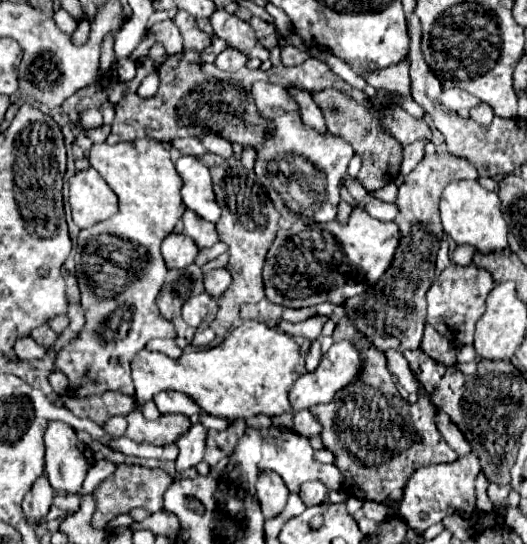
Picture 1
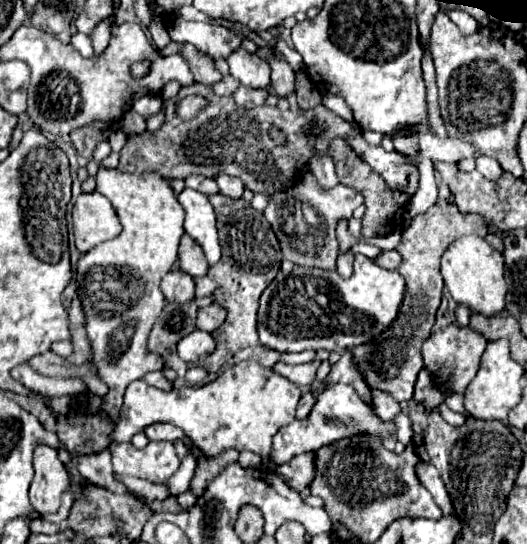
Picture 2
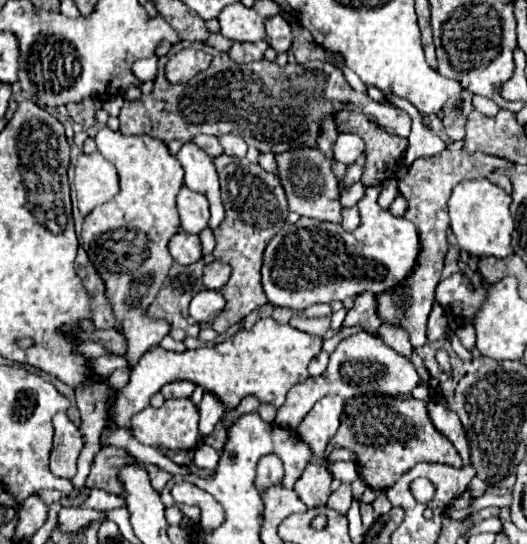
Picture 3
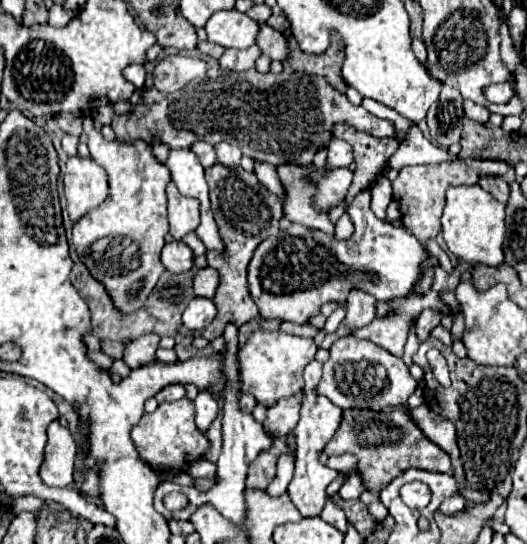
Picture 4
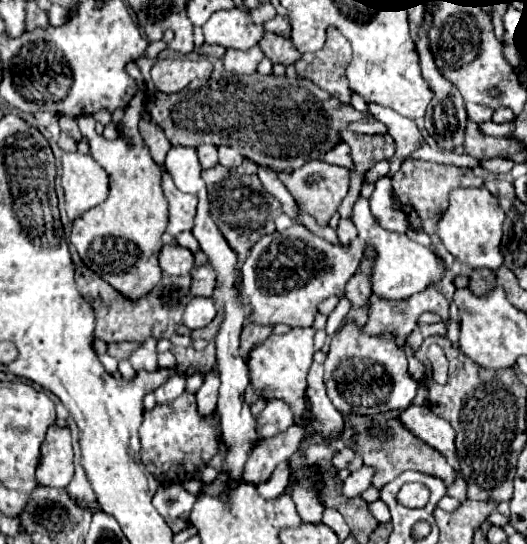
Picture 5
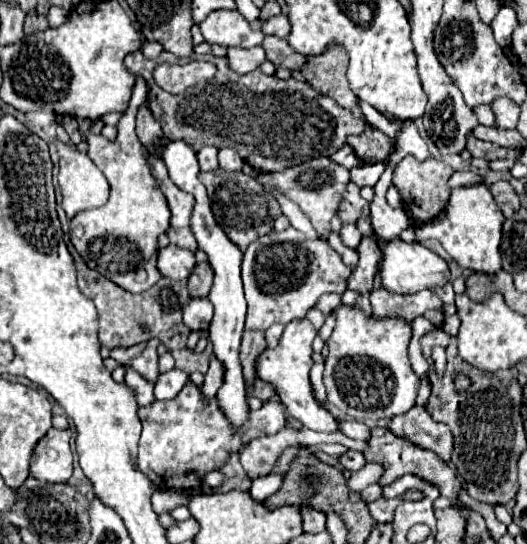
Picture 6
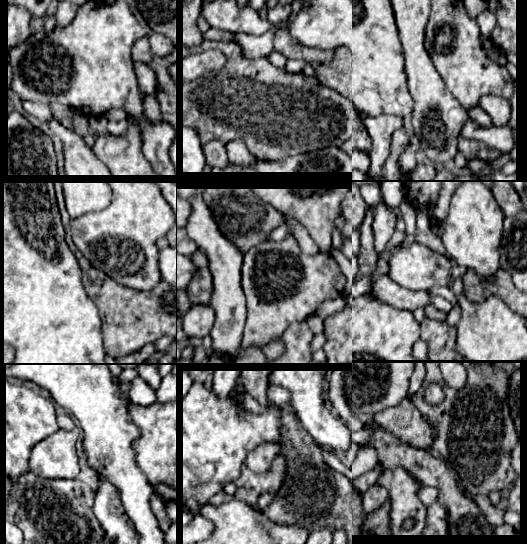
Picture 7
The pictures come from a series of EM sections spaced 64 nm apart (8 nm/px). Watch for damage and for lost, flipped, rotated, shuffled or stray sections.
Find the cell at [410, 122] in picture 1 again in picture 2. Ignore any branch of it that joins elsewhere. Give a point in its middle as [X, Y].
[223, 139]

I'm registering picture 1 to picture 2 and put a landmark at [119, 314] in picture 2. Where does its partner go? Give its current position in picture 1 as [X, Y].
[121, 285]

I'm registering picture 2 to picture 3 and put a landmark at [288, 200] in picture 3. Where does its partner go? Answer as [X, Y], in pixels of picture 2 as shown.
[283, 247]

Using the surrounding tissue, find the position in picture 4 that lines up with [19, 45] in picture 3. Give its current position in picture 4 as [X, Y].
[10, 54]

